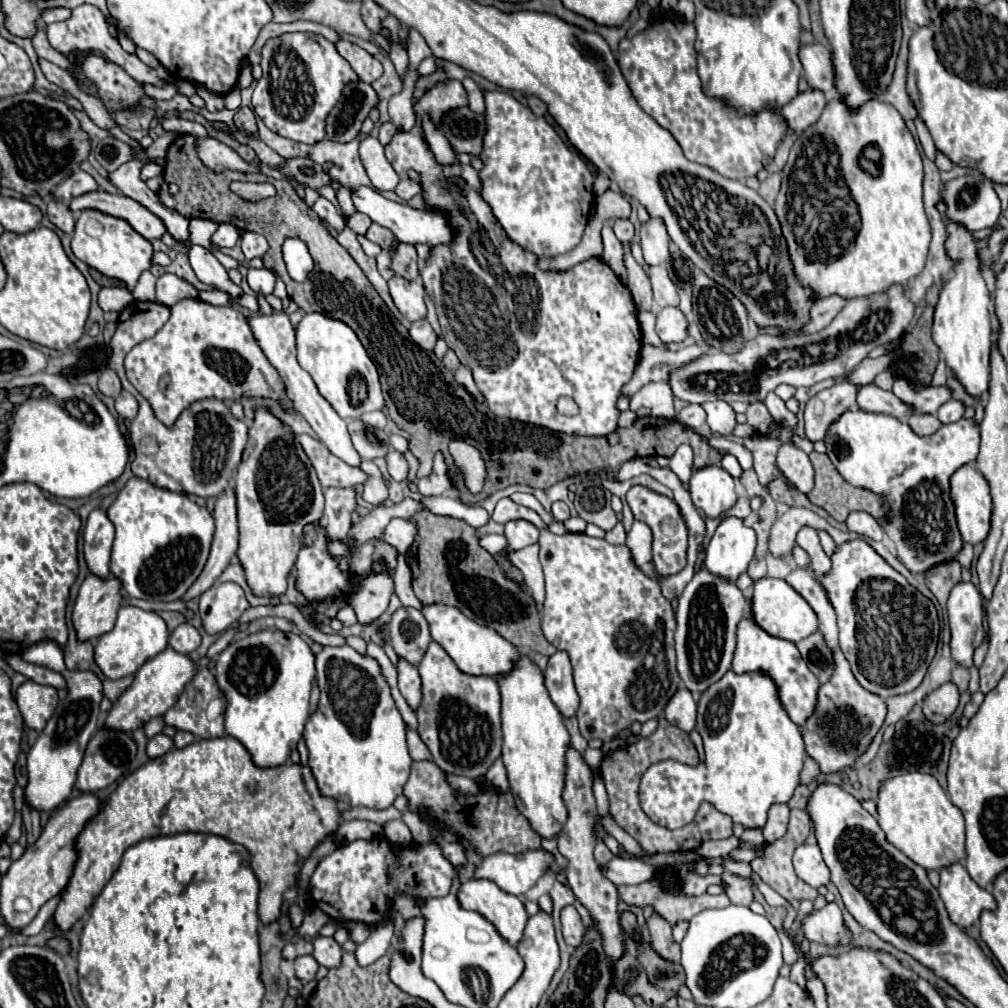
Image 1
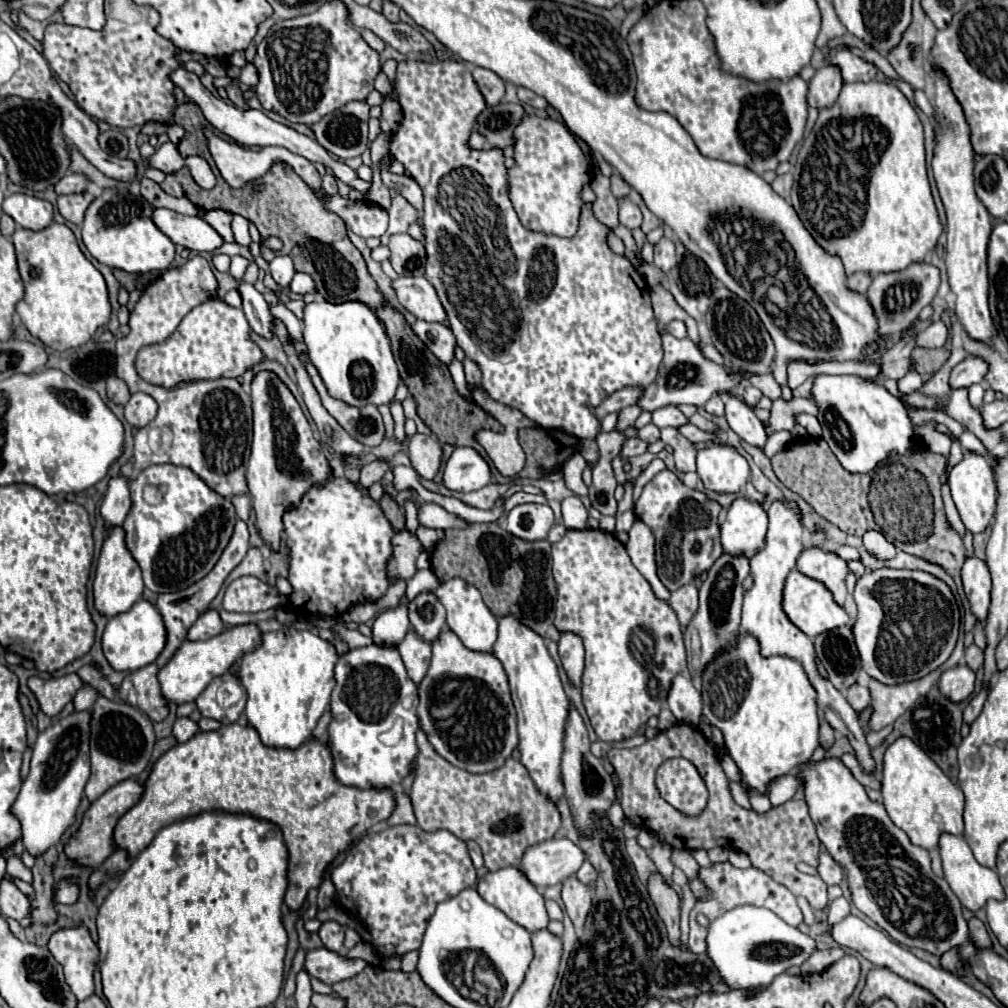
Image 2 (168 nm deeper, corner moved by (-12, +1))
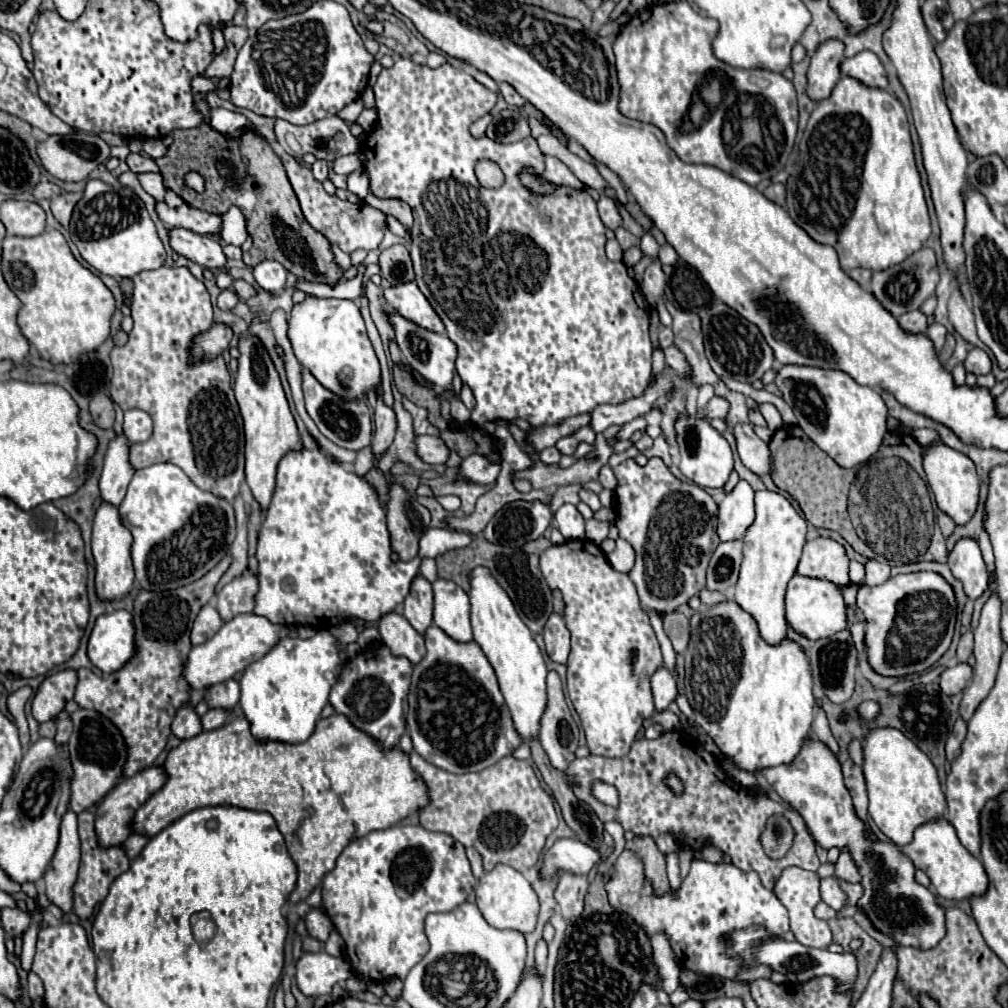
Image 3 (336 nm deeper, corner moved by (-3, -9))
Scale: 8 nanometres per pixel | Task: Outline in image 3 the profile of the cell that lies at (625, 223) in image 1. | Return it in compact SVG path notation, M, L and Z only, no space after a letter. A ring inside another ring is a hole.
M599 196L599 202L597 202L597 210L599 210L599 218L603 220L603 224L611 230L617 230L621 226L621 214L615 206L615 202L609 198L609 196Z

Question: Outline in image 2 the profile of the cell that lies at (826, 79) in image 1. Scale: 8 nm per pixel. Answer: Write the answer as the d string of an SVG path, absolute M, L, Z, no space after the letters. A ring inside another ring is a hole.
M838 50L832 56L826 56L826 64L836 66L844 82L870 82L876 76L876 68L872 64L866 64L848 50Z

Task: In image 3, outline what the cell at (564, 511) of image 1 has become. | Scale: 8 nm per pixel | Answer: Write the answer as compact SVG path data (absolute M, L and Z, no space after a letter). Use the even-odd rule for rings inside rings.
M563 504L555 512L555 526L569 540L583 540L585 538L585 520L573 504Z

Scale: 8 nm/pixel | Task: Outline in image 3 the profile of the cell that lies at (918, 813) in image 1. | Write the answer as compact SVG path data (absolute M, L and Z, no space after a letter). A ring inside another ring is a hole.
M869 730L863 744L863 774L869 794L869 816L873 824L895 844L911 842L915 826L945 814L945 794L941 790L933 762L901 730Z

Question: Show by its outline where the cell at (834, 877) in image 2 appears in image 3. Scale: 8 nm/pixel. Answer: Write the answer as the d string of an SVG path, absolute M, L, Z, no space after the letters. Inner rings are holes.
M833 876L821 880L821 900L833 910L841 910L847 906L847 894L841 890L839 882Z

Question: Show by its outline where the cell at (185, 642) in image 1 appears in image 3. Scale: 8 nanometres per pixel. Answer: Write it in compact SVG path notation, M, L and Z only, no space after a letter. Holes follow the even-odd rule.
M205 604L201 608L195 624L193 624L193 630L191 630L191 642L193 642L193 646L203 644L207 638L211 638L219 630L221 624L223 624L223 620L221 620L217 608L213 604Z

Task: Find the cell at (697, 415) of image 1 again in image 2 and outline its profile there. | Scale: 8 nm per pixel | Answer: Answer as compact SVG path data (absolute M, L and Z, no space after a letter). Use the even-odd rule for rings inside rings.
M712 396L712 398L706 402L704 410L710 412L710 414L714 414L714 416L722 416L722 414L724 414L724 402L722 402L722 398L720 398L720 396Z

